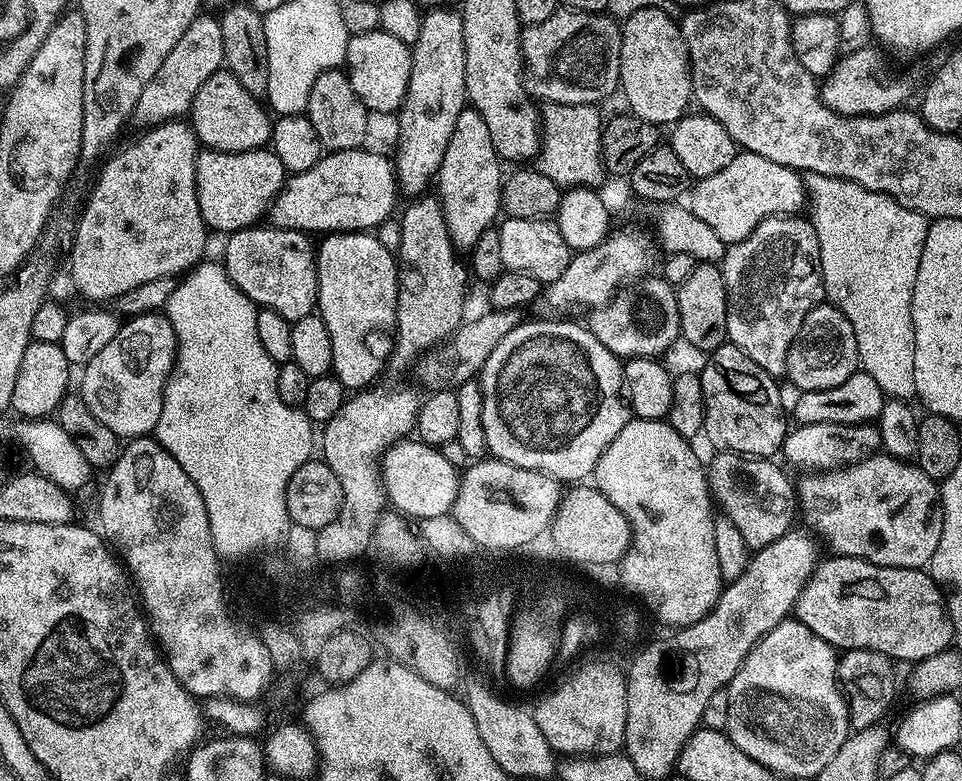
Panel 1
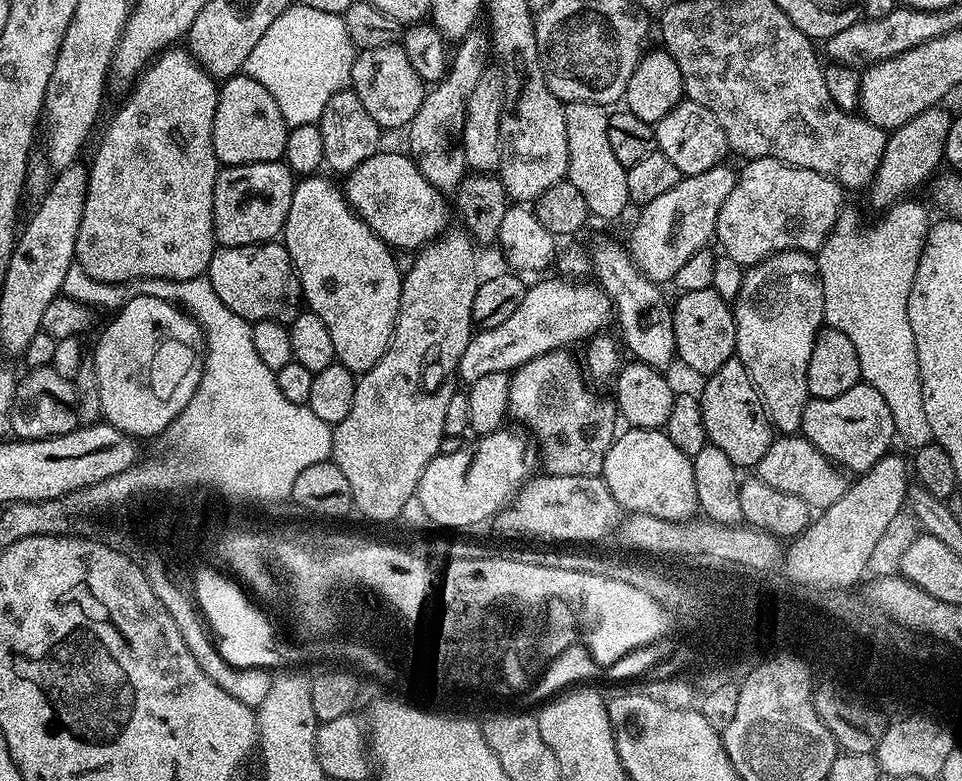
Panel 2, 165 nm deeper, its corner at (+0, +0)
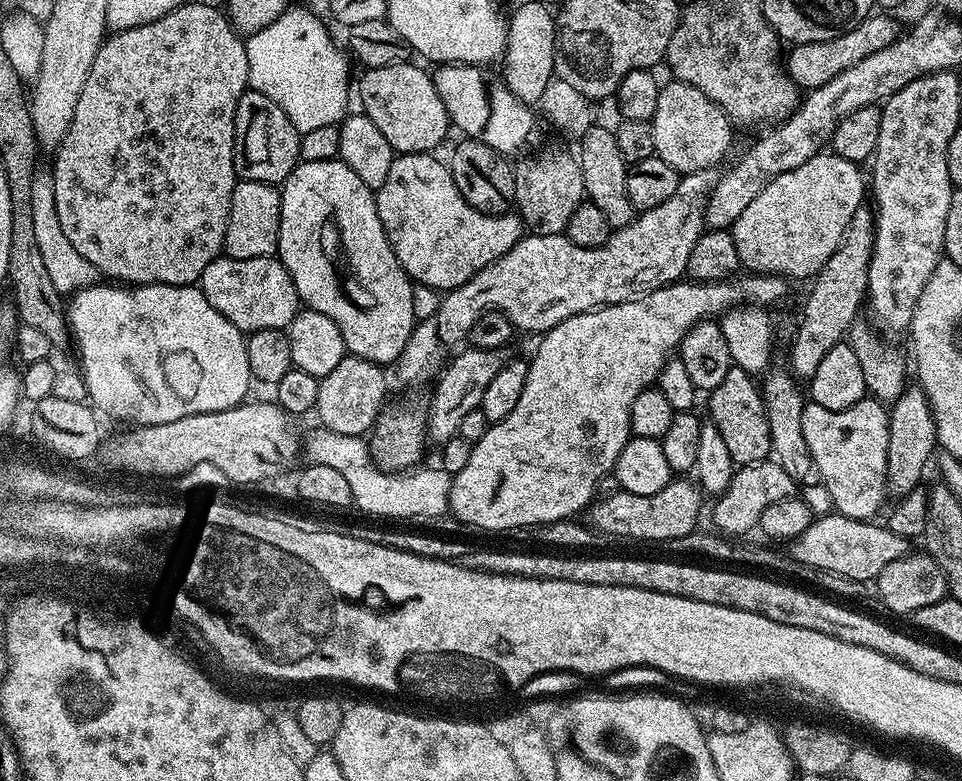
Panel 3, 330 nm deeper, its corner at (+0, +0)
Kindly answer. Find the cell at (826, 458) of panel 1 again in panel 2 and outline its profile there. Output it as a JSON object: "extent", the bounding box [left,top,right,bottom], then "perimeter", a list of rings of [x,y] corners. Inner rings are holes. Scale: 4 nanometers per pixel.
{"extent":[754,434,850,510],"perimeter":[[[800,434],[777,435],[770,450],[762,454],[754,472],[759,480],[766,482],[766,486],[772,486],[774,490],[782,490],[786,494],[794,494],[816,510],[826,509],[838,502],[850,483],[849,477],[837,465]]]}

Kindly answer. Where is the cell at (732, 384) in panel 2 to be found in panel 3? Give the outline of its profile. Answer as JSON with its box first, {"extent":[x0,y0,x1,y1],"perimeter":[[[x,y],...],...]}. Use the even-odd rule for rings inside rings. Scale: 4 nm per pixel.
{"extent":[706,366,772,466],"perimeter":[[[733,366],[722,378],[709,398],[706,409],[710,417],[710,423],[718,426],[718,434],[722,434],[726,446],[730,449],[730,458],[737,466],[757,464],[769,459],[772,451],[772,439],[770,438],[770,422],[764,409],[762,388],[754,381],[753,373]]]}

